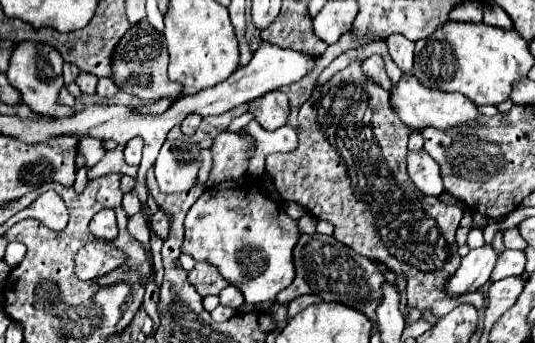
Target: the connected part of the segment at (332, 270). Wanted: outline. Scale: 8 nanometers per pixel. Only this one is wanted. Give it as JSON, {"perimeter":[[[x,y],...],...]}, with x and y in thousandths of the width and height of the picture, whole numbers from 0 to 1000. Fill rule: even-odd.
{"perimeter":[[[564,679],[550,720],[550,778],[553,778],[553,808],[531,848],[516,860],[520,883],[542,883],[561,860],[587,854],[606,878],[632,878],[650,895],[673,901],[703,948],[699,918],[703,918],[703,889],[710,883],[710,831],[718,819],[718,802],[699,761],[662,738],[639,708],[628,708],[624,691],[609,691],[598,679],[583,685]]]}

